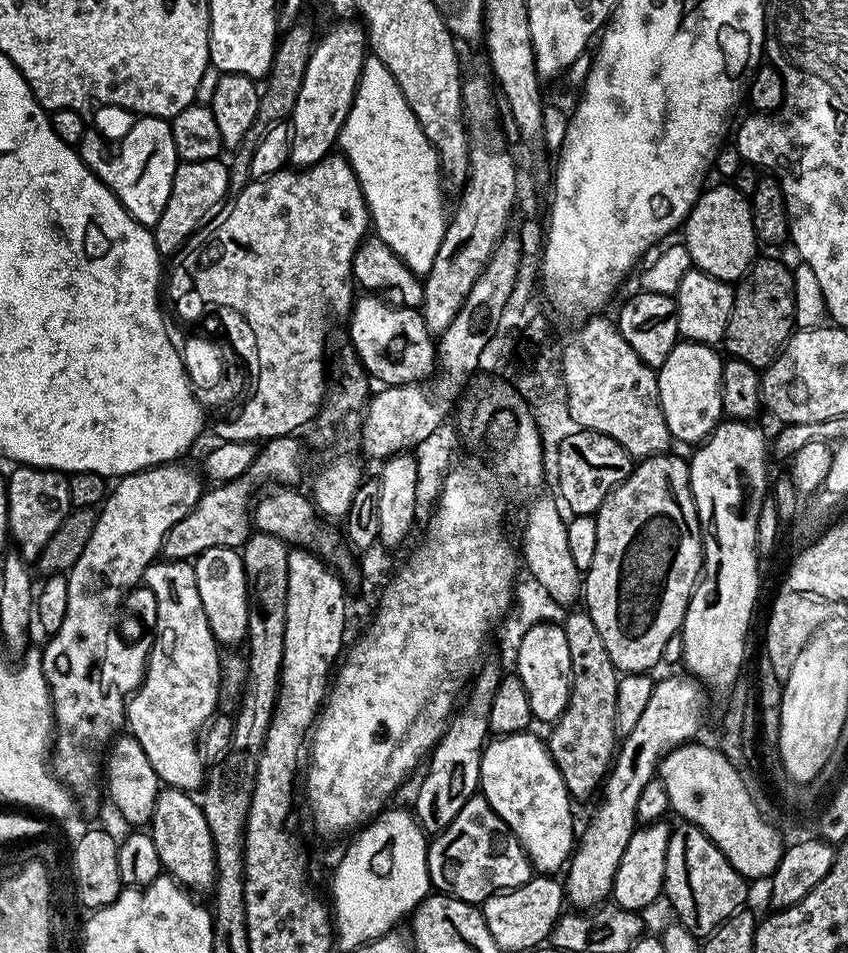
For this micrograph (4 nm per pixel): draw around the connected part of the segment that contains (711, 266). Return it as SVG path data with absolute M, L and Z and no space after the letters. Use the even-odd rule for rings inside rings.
M720 182L717 188L710 188L701 191L696 205L689 210L688 219L682 225L682 242L699 271L719 280L736 282L751 269L758 256L752 205L749 197L741 194L731 183Z

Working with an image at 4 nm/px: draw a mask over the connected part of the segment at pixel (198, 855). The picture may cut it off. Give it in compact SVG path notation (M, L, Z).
M161 787L158 802L154 802L150 834L154 838L154 846L158 846L161 869L177 884L193 893L207 893L215 885L214 842L210 838L210 826L206 826L200 801L195 795L182 788Z

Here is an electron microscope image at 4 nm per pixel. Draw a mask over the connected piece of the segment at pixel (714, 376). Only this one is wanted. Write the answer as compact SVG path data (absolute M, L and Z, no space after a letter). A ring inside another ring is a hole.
M678 342L674 350L670 350L670 358L666 358L664 365L656 372L662 414L673 441L699 445L721 423L724 411L720 393L722 356L716 351L715 347L707 344Z

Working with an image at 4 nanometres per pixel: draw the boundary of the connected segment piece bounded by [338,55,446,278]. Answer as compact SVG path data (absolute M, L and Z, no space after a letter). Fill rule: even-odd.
M369 55L362 66L338 148L358 178L375 235L402 258L414 275L427 276L446 227L440 159L422 134L422 126L418 126L414 110L394 82L394 74L376 56Z

